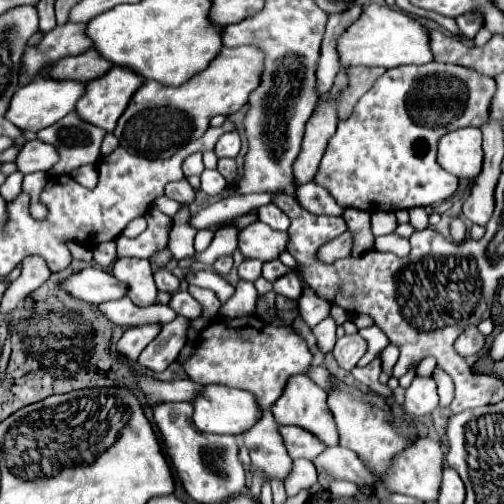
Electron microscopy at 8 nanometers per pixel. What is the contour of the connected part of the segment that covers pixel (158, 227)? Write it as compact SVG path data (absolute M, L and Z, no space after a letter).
M154 207L146 215L148 227L142 235L128 239L124 235L116 237L116 249L118 257L138 257L138 259L150 259L156 251L162 251L168 245L168 235L172 229L172 217L156 211Z

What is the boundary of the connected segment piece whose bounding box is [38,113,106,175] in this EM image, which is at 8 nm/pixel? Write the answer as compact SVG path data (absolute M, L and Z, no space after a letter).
M70 113L58 123L38 131L38 139L54 145L60 153L60 161L50 171L52 175L70 173L84 163L98 163L104 135L104 129L80 121L76 113Z

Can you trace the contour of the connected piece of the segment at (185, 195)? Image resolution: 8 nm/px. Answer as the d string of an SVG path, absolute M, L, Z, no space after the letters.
M182 179L178 183L168 183L168 187L164 189L164 195L168 199L178 201L178 203L192 203L194 201L194 189L190 187L190 183L186 179Z

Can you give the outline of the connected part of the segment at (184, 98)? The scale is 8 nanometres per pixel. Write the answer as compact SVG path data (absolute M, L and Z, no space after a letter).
M224 47L208 69L194 75L180 87L164 87L160 83L146 81L118 119L114 135L122 147L132 151L132 155L146 159L170 159L180 147L200 139L214 115L232 115L244 107L250 91L260 85L262 71L264 51L258 51L258 47Z

